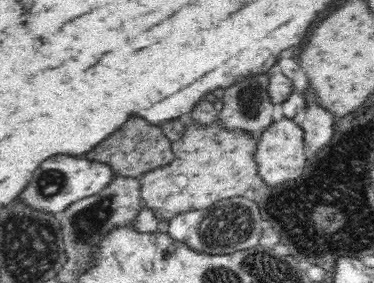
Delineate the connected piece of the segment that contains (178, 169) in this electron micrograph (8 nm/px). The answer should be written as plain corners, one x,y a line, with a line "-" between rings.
217,120
215,121
215,123
211,123
211,125
206,127
197,125
192,122
187,122
186,131
181,136
181,139
172,142
172,152
174,153
174,159
171,164
155,169
153,172
145,173
138,179
140,184
141,199
143,199
142,203
145,203
145,207
147,207
147,209
151,209
151,211
153,211
153,215
155,215
157,219
160,220
167,217
169,220
171,220
176,215
208,209
209,207
216,205
216,203
219,201
224,201
235,197
245,197
251,192
251,185
253,185
253,180
255,179
255,176
258,175
258,166
256,165
256,161
254,158
256,141
257,139
253,139
252,135
247,135
246,133
244,133
244,131
228,132
224,129
221,129
218,126

